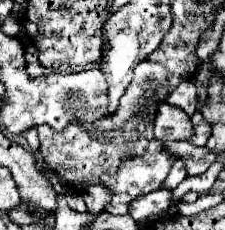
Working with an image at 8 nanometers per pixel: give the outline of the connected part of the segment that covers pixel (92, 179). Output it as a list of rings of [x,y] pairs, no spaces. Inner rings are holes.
[[[142,61],[134,69],[134,79],[128,85],[124,97],[120,99],[118,113],[112,117],[102,117],[96,123],[68,125],[66,131],[56,133],[48,125],[40,125],[40,151],[44,163],[60,173],[70,185],[90,187],[100,183],[102,173],[116,173],[122,159],[146,151],[146,145],[154,139],[154,117],[156,105],[164,103],[168,97],[168,69],[162,65],[152,65]]]

